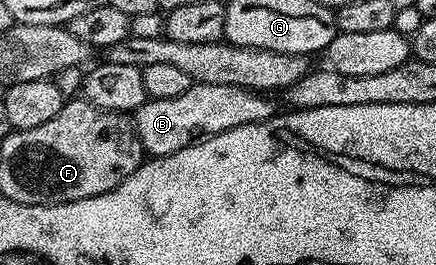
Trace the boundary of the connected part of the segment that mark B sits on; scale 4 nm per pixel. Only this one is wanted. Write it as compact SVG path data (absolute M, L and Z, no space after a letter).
M192 83L186 94L178 98L145 100L134 113L134 127L149 157L169 156L207 137L217 136L238 126L266 122L277 115L278 108L267 95L238 86L214 86Z

